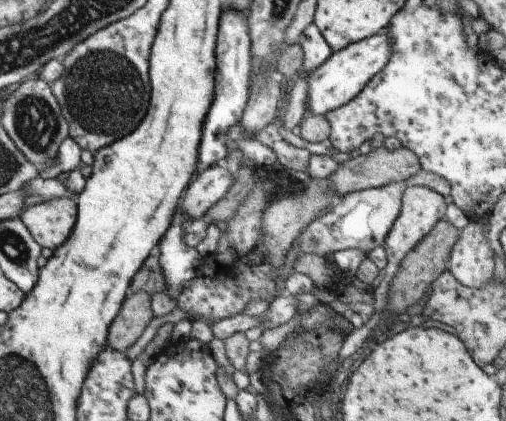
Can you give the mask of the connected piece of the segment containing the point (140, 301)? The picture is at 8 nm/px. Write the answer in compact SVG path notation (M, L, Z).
M146 290L131 294L124 302L119 316L112 322L109 347L126 352L147 331L148 324L154 319L152 294Z

